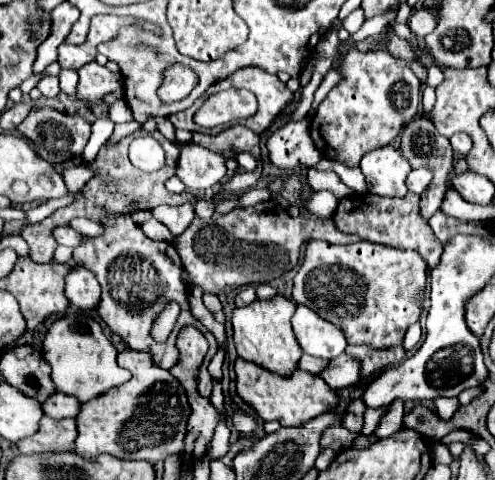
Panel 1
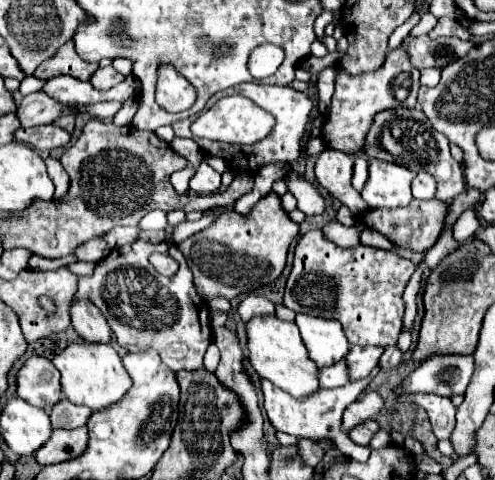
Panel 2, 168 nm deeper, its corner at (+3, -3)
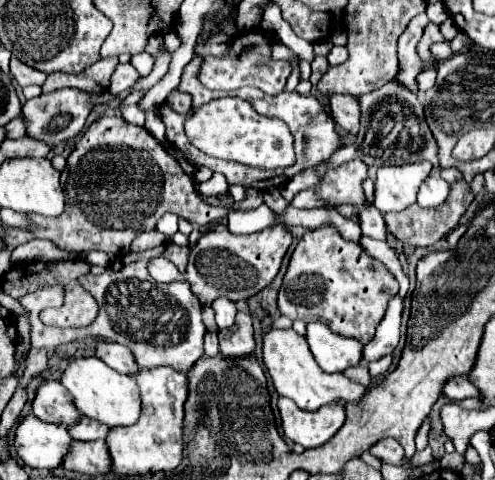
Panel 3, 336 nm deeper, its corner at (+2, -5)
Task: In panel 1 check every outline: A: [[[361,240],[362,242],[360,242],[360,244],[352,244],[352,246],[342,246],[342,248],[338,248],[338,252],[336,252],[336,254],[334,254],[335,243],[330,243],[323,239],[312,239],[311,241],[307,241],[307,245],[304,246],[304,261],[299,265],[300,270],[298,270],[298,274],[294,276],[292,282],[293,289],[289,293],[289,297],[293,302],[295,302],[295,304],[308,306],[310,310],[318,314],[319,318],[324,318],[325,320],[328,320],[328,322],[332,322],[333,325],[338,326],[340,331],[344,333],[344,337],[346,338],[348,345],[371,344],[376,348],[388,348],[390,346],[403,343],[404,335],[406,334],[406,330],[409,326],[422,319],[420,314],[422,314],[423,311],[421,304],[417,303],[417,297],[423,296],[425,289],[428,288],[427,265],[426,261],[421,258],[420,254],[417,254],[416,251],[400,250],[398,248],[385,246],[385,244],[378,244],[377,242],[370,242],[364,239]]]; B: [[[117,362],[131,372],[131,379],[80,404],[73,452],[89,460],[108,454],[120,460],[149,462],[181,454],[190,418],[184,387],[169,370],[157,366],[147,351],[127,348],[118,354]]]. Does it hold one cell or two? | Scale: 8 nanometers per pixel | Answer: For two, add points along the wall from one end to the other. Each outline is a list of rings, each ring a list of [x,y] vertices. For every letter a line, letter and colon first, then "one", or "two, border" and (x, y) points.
A: one
B: one

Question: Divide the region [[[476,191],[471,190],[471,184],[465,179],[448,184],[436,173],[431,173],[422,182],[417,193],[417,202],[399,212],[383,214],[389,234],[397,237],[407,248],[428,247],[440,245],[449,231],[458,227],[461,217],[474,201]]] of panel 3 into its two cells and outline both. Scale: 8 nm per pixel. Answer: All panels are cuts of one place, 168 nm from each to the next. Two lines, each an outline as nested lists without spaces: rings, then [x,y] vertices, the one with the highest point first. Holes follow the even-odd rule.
[[[431,173],[422,182],[417,193],[417,205],[423,208],[438,208],[443,205],[450,194],[450,184],[441,179],[436,173]]]
[[[460,179],[452,183],[452,185],[450,184],[450,194],[443,205],[429,209],[420,207],[415,202],[402,211],[383,214],[385,225],[389,234],[397,237],[407,248],[440,245],[441,241],[448,235],[448,232],[458,227],[458,222],[468,209],[468,205],[474,201],[475,194],[477,193],[471,190],[471,184],[466,182],[465,179]]]

